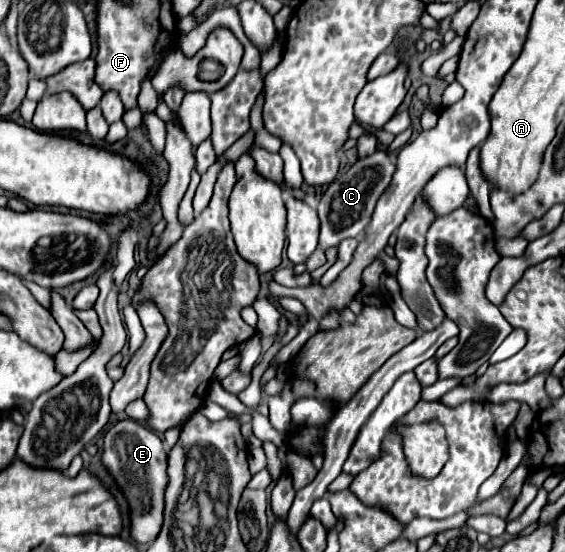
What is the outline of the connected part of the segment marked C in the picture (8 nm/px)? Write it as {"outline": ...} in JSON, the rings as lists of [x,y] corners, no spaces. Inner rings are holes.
{"outline":[[[375,151],[373,155],[367,155],[363,159],[357,159],[343,175],[339,175],[323,193],[317,213],[321,219],[321,237],[319,247],[327,249],[333,245],[339,245],[347,237],[359,237],[363,229],[369,225],[373,209],[379,201],[379,197],[385,193],[385,189],[391,183],[391,177],[395,173],[395,163],[385,151]]]}

